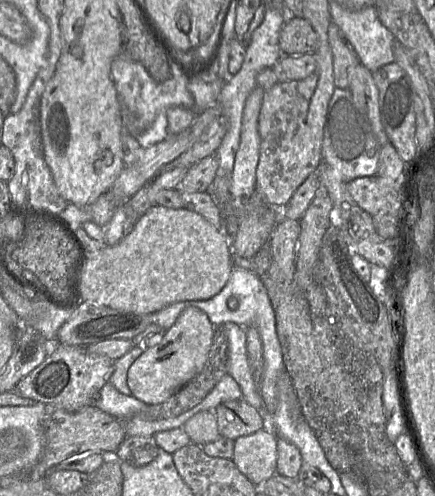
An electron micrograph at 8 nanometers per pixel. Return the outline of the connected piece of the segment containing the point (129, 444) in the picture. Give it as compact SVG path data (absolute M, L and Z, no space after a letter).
M134 436L125 438L116 454L121 461L134 467L151 463L157 456L159 446L154 436Z

